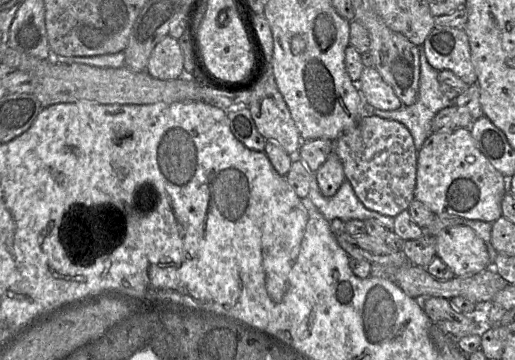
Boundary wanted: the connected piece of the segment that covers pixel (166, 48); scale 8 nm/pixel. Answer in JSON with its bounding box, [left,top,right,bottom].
[146,35,183,80]

